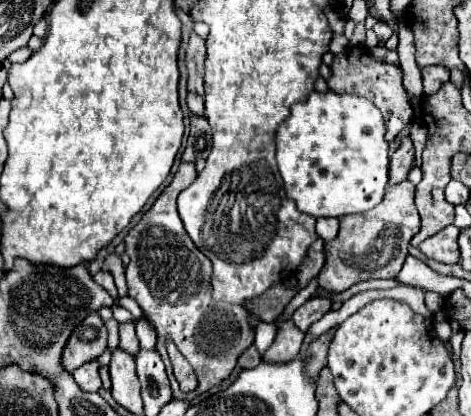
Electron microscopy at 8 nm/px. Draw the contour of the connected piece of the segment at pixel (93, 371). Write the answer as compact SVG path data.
M93 360L93 362L87 362L87 364L83 364L81 368L77 368L73 372L73 378L81 386L81 390L85 390L85 392L97 392L101 388L99 368L101 368L101 364L97 360Z

